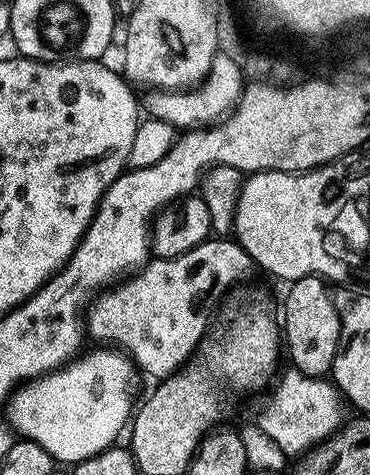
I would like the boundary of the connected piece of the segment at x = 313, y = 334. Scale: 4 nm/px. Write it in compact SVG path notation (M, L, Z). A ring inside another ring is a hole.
M309 275L293 280L280 307L280 331L284 336L284 351L290 354L289 366L313 379L329 376L338 356L342 322L332 298L327 280Z

